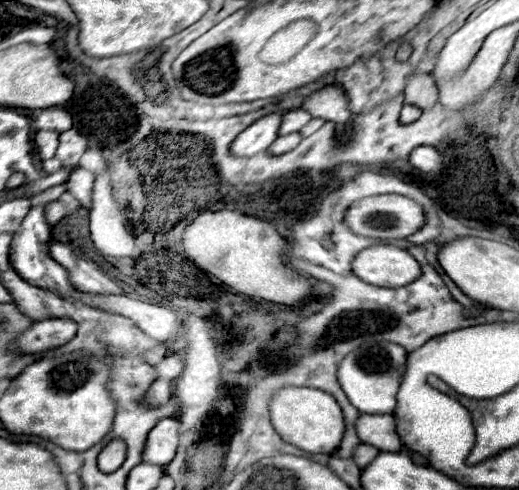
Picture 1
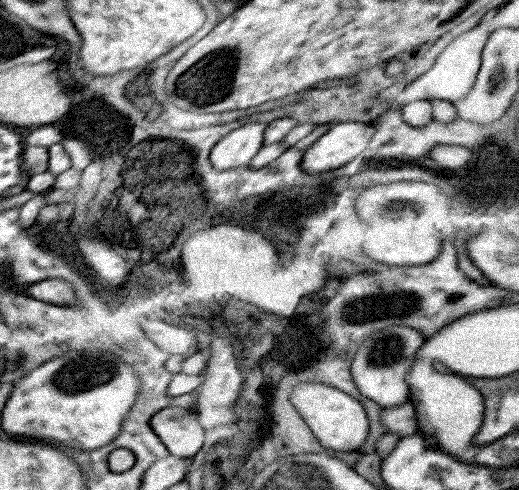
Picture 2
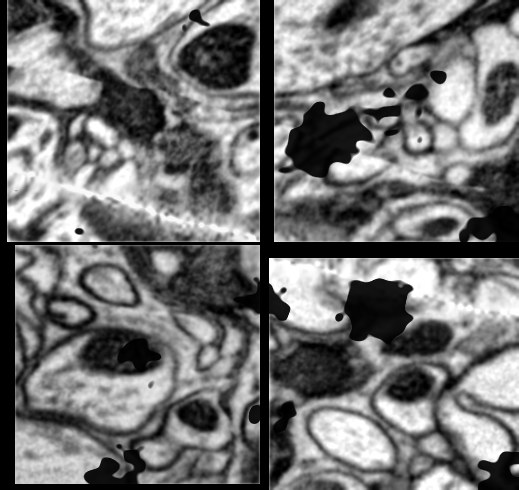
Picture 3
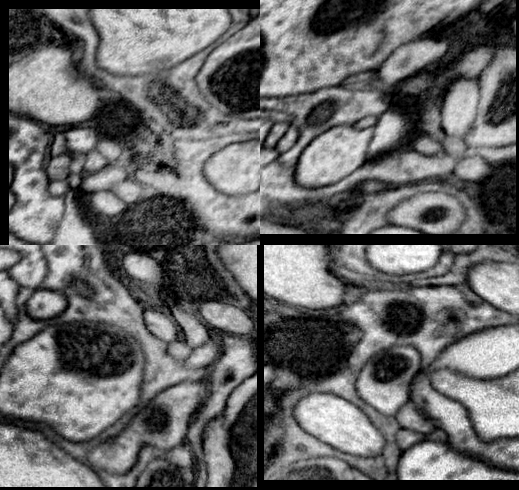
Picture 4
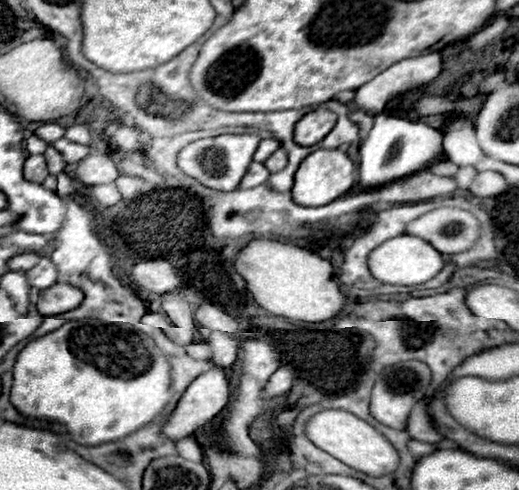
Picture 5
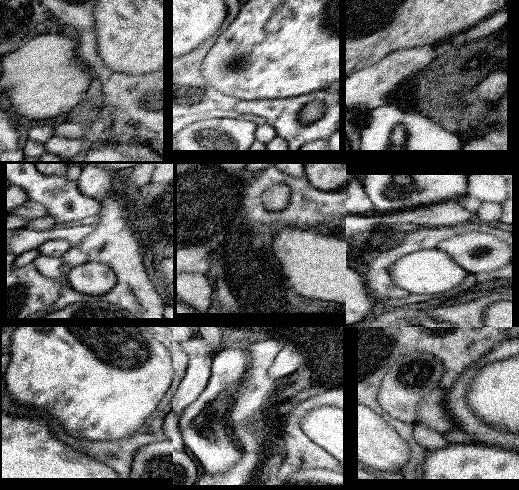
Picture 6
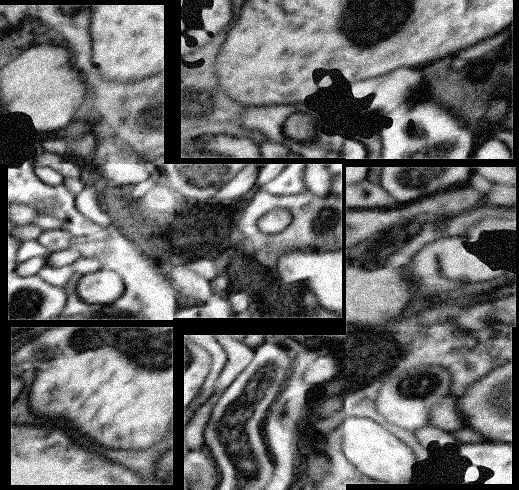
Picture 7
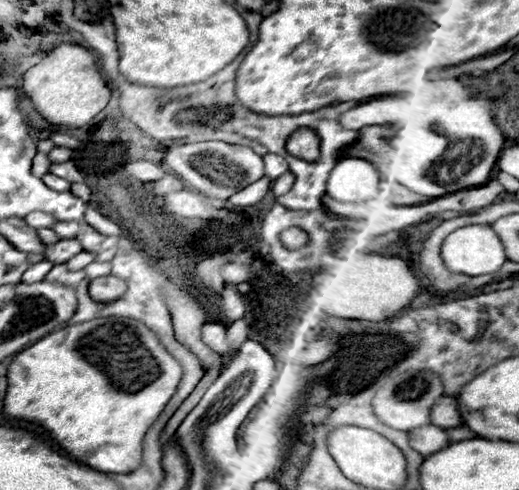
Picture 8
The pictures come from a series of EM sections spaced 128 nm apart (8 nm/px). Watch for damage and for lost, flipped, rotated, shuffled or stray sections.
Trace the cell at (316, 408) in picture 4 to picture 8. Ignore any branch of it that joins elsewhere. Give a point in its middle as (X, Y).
(363, 455)

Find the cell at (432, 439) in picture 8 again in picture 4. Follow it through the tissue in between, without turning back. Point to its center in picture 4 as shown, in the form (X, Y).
(406, 439)

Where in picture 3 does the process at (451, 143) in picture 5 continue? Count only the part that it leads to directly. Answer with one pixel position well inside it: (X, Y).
(450, 97)

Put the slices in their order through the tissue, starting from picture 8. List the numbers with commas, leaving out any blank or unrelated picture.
8, 7, 6, 5, 4, 3, 2, 1

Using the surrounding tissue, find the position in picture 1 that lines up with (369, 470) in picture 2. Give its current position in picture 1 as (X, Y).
(356, 478)

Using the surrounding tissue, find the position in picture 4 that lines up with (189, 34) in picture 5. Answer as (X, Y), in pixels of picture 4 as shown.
(208, 41)

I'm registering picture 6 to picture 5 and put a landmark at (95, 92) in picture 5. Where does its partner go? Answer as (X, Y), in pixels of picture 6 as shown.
(96, 88)

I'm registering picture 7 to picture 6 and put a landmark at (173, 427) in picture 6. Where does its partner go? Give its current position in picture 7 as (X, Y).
(201, 430)

